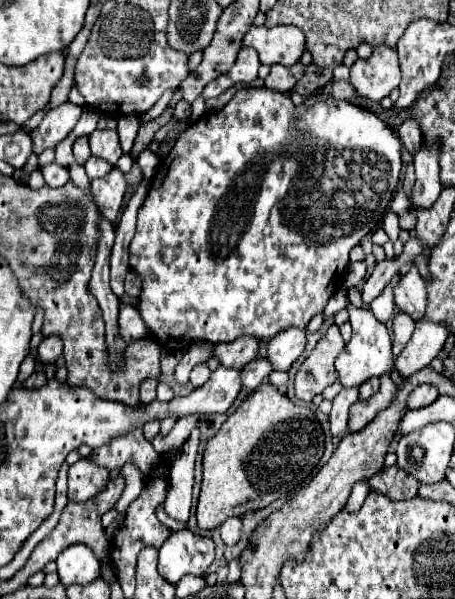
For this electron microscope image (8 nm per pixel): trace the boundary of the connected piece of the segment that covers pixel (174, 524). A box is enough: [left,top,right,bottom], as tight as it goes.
[157,505,187,531]

